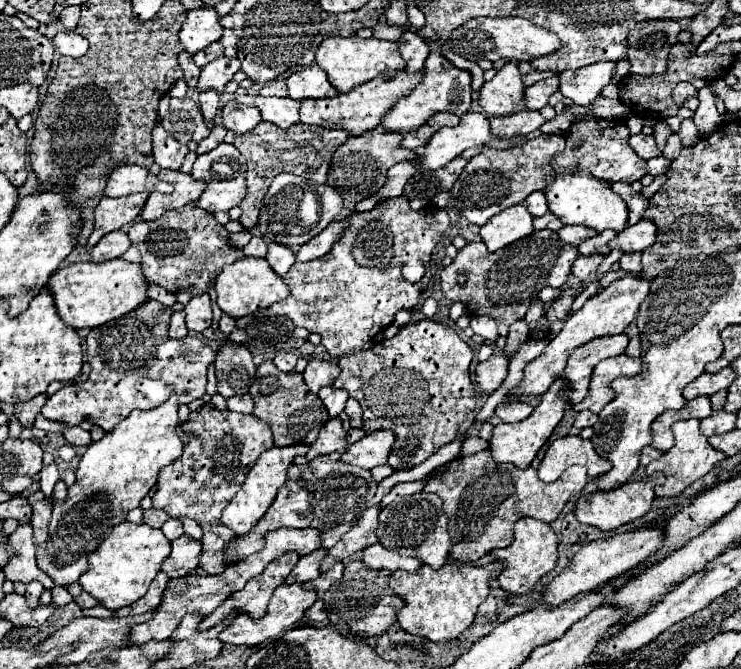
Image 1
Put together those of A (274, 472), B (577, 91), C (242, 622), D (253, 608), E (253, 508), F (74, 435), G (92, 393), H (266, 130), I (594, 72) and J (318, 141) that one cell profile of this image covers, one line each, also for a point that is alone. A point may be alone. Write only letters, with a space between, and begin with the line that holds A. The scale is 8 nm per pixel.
A E
B I
C
D
F
G
H J

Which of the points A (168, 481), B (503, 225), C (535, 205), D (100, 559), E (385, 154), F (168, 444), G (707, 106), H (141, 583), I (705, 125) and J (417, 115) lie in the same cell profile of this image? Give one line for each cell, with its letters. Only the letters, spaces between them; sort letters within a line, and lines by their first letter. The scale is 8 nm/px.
A
B
C
D H
E
F
G I
J

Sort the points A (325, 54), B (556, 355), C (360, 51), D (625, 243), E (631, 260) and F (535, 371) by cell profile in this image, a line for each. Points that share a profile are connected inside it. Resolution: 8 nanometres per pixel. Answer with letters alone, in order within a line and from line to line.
A C
B F
D
E

